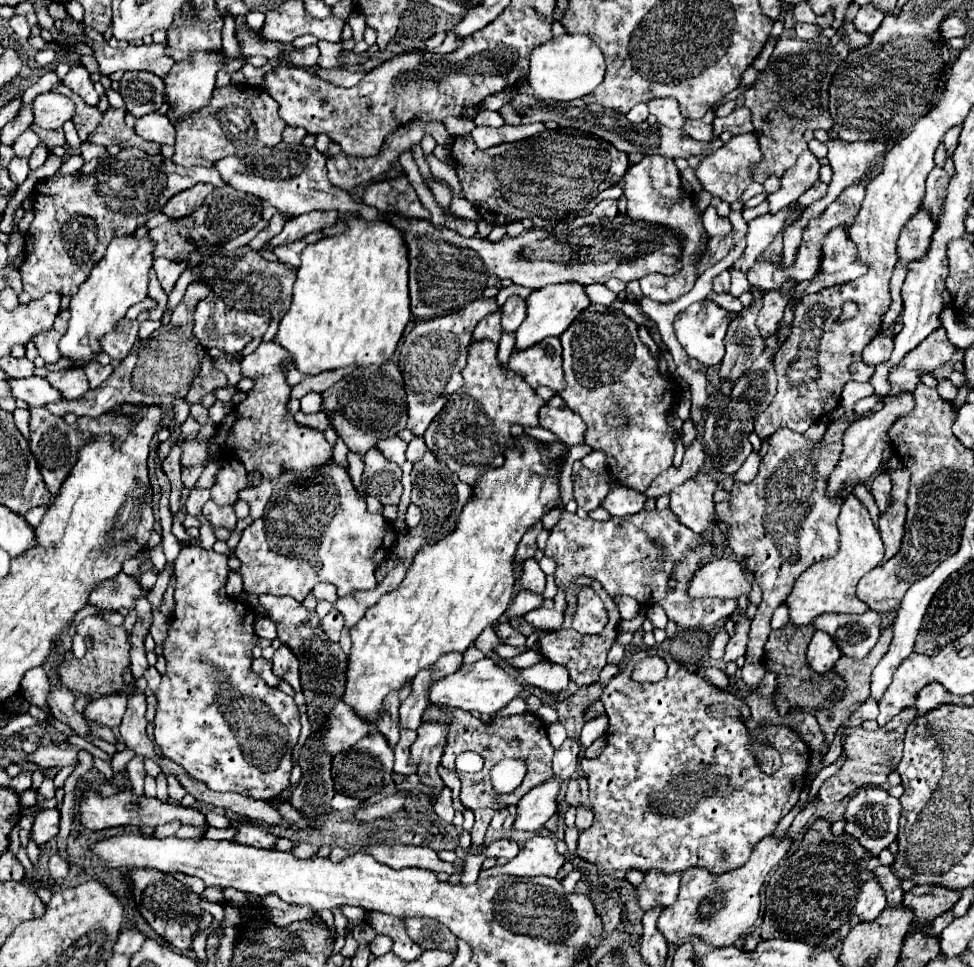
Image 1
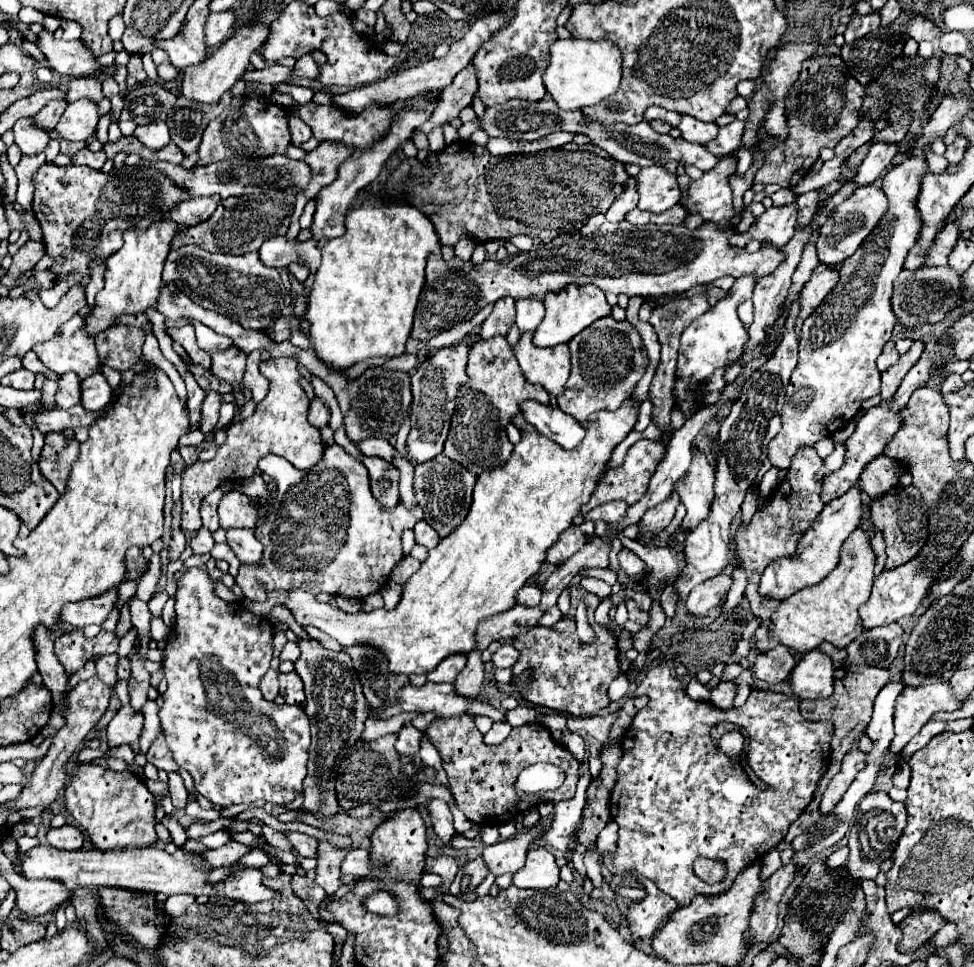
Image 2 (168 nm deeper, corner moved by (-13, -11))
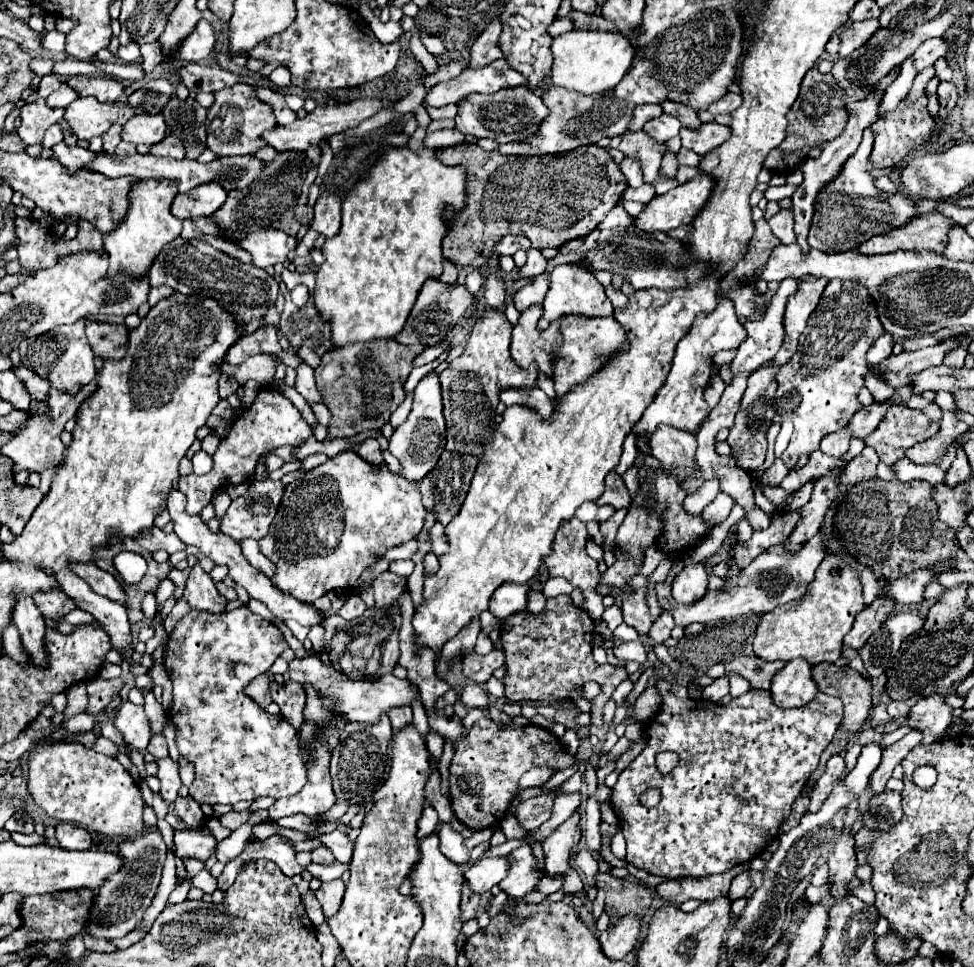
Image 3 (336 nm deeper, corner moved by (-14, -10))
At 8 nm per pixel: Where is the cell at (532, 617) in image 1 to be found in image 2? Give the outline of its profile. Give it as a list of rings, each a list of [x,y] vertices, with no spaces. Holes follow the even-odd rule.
[[[551,607],[551,609],[547,609],[547,611],[543,613],[543,617],[539,619],[539,625],[551,627],[551,625],[555,625],[559,619],[561,619],[561,611],[559,611],[559,607]]]

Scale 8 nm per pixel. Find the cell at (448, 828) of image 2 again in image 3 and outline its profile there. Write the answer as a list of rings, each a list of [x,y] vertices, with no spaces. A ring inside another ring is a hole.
[[[442,824],[438,830],[438,838],[440,838],[440,850],[442,854],[446,854],[454,864],[464,864],[470,860],[470,850],[484,842],[490,840],[492,836],[492,828],[482,830],[482,832],[474,832],[474,836],[470,840],[462,838],[450,824]]]

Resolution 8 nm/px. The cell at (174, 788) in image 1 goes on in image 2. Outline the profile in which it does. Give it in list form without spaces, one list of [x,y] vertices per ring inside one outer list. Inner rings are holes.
[[[167,773],[169,775],[169,793],[171,793],[171,803],[175,809],[185,809],[187,805],[187,789],[183,785],[183,779],[179,773]]]

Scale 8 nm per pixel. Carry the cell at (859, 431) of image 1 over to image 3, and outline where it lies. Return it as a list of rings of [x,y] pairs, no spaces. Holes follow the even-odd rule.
[[[818,532],[814,538],[810,538],[806,544],[802,544],[802,548],[798,552],[788,552],[788,548],[784,544],[778,546],[770,546],[770,550],[764,550],[758,558],[754,558],[754,562],[750,566],[746,566],[738,578],[728,578],[726,586],[722,588],[722,592],[708,592],[700,602],[694,604],[676,604],[671,596],[671,587],[674,577],[684,568],[683,562],[673,562],[670,572],[666,580],[658,584],[658,598],[660,598],[660,606],[670,610],[676,624],[678,626],[688,626],[692,622],[714,622],[714,620],[722,620],[722,618],[734,618],[740,614],[748,614],[748,612],[770,612],[780,604],[798,600],[806,594],[810,582],[814,580],[814,574],[820,566],[820,562],[826,556],[826,544],[824,544],[824,534]]]

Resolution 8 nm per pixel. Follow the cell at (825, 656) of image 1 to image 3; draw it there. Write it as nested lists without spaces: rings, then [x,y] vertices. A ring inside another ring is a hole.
[[[802,658],[790,660],[772,680],[772,698],[782,708],[796,708],[808,704],[816,694],[818,686],[812,678],[812,666],[806,666]]]

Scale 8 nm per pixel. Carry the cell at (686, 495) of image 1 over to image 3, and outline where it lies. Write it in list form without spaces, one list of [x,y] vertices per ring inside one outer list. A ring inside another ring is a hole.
[[[658,426],[658,430],[652,434],[650,440],[652,456],[662,462],[662,468],[682,468],[688,472],[688,478],[680,480],[680,486],[686,494],[696,492],[702,484],[702,472],[698,470],[698,464],[694,462],[696,456],[696,436],[684,430],[678,430],[674,426]]]

